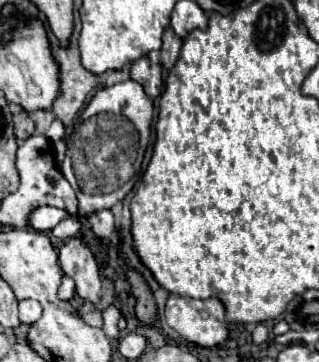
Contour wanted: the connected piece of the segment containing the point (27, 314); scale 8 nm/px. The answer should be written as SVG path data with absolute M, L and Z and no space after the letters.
M23 299L19 301L19 321L25 325L35 323L41 317L41 305L39 301L33 299Z

